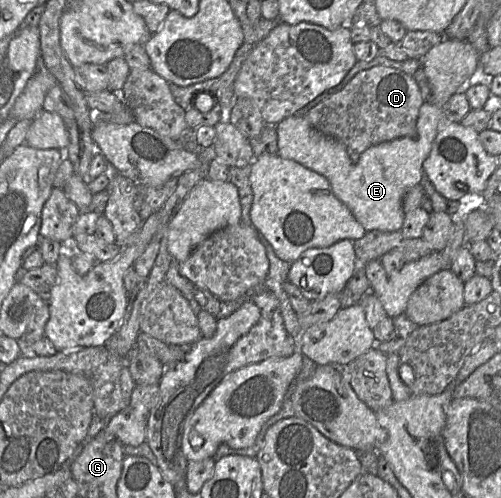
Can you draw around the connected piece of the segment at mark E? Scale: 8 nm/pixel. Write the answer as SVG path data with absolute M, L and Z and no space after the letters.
M430 100L424 101L418 114L415 137L402 137L373 145L360 153L354 164L344 144L313 128L305 116L292 115L275 126L277 154L326 177L334 195L349 208L366 232L399 231L405 217L403 197L409 189L420 184L423 162L430 154L439 131L442 112L443 109Z

